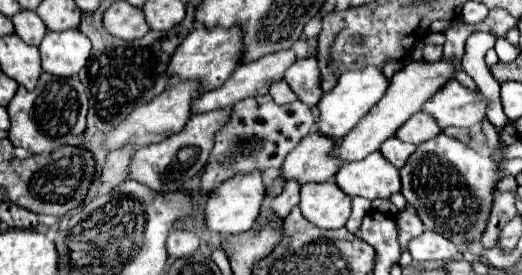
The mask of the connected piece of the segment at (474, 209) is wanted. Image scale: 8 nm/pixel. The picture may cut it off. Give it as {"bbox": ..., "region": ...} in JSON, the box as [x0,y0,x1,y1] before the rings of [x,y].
{"bbox":[400,134,498,246],"region":[[[438,134],[432,140],[418,144],[404,168],[400,168],[400,192],[406,202],[416,208],[428,230],[440,232],[460,246],[482,236],[490,216],[498,176],[498,164],[492,162],[488,154],[472,150],[458,138]]]}

